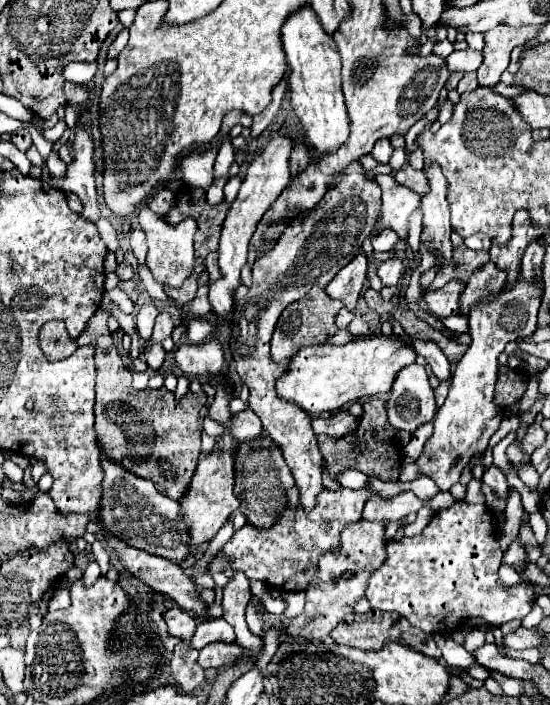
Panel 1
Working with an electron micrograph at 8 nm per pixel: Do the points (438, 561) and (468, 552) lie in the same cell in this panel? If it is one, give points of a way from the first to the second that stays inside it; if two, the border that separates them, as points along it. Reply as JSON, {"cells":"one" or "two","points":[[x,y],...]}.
{"cells":"one","points":[[440,559]]}

